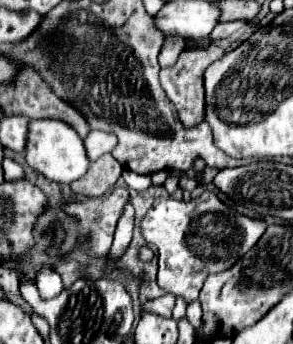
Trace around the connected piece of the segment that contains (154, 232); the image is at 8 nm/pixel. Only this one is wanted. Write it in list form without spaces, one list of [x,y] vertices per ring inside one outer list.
[[[205,191],[199,199],[193,199],[189,203],[175,201],[173,197],[155,199],[153,207],[141,221],[141,233],[145,241],[149,245],[155,245],[159,251],[159,287],[167,293],[183,295],[187,301],[197,299],[209,273],[231,267],[259,241],[265,229],[265,221],[249,219],[237,213],[211,191]]]

